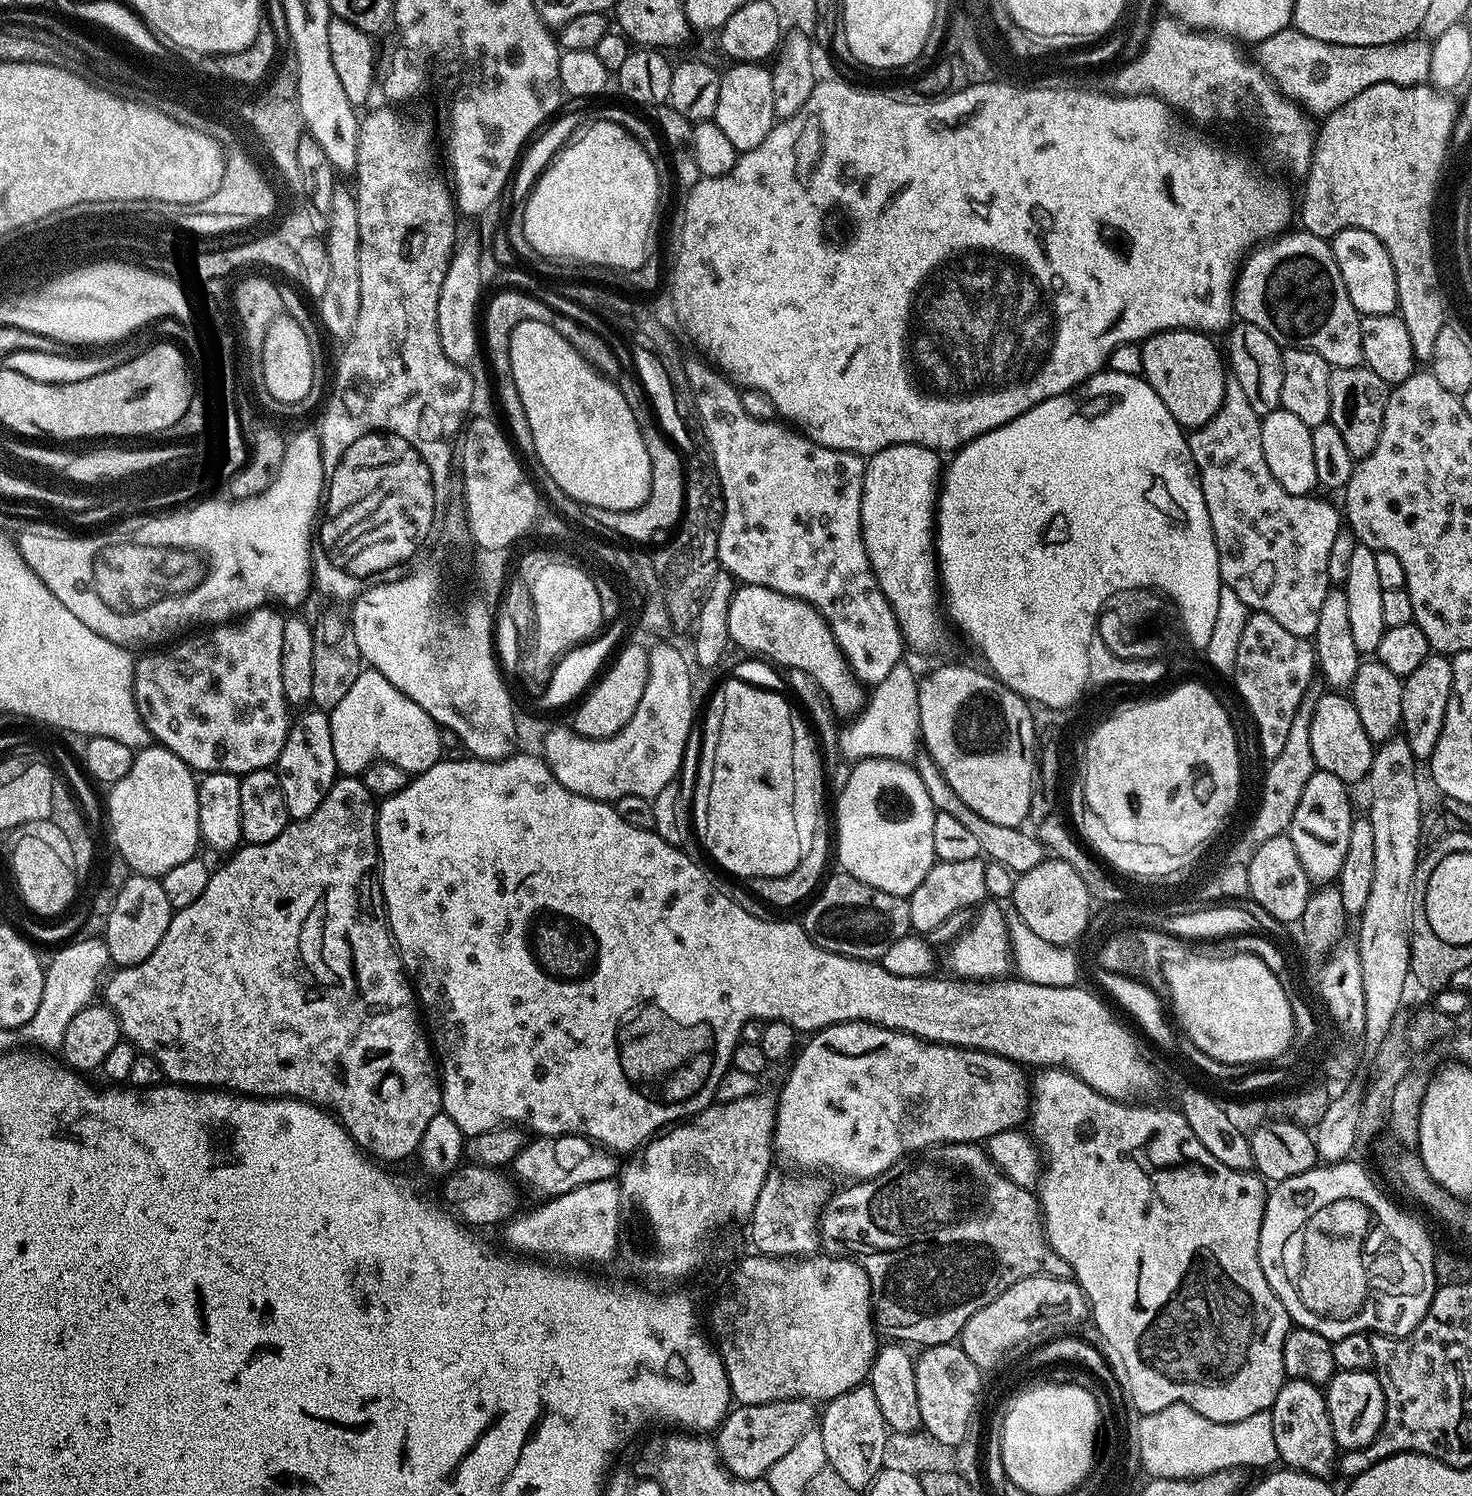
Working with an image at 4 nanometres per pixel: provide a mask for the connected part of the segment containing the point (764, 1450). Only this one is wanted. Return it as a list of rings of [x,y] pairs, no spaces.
[[[793,1398],[791,1400],[775,1400],[769,1404],[742,1404],[733,1407],[724,1417],[714,1436],[716,1450],[720,1454],[723,1467],[735,1479],[759,1480],[784,1454],[789,1453],[798,1440],[814,1427],[818,1420],[818,1408],[813,1401]]]

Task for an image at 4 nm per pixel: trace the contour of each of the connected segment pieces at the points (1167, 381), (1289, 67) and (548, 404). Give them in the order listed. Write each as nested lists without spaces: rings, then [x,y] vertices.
[[[1177,327],[1175,330],[1154,331],[1139,345],[1143,379],[1156,391],[1158,398],[1162,398],[1166,410],[1170,410],[1172,417],[1188,430],[1205,424],[1220,409],[1220,403],[1224,400],[1226,360],[1222,352],[1216,349],[1212,339],[1213,337],[1203,330]]]
[[[1289,26],[1263,41],[1264,60],[1272,67],[1271,79],[1285,96],[1296,102],[1310,104],[1319,114],[1341,108],[1354,94],[1362,94],[1375,84],[1422,84],[1429,79],[1432,46],[1427,39],[1405,38],[1393,44],[1331,44],[1310,38]]]
[[[523,320],[518,322],[518,326],[514,326],[514,330],[510,334],[510,362],[512,363],[512,377],[518,386],[520,403],[526,410],[528,431],[532,433],[532,445],[536,448],[535,459],[538,461],[539,467],[544,468],[546,474],[550,474],[550,478],[554,478],[554,482],[558,482],[561,490],[568,495],[569,501],[576,503],[577,500],[580,504],[588,504],[587,507],[592,510],[596,507],[602,507],[614,511],[626,511],[642,506],[650,494],[651,486],[648,443],[642,438],[638,422],[634,418],[626,398],[621,395],[619,387],[616,387],[584,361],[574,346],[566,338],[562,337],[561,334],[558,334],[558,330],[554,330],[550,325],[538,322],[537,320]]]

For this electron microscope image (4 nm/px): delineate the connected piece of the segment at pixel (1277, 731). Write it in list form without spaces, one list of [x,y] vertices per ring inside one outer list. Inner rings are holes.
[[[1256,610],[1249,615],[1246,630],[1242,630],[1242,642],[1238,642],[1234,679],[1256,723],[1265,761],[1271,762],[1282,754],[1286,734],[1290,734],[1290,722],[1294,722],[1302,698],[1313,687],[1312,675],[1315,677],[1317,672],[1316,650],[1311,639],[1295,636],[1266,612]]]

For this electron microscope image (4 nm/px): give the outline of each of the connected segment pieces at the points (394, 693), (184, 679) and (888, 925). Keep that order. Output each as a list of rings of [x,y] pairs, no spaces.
[[[365,667],[354,678],[354,686],[350,686],[350,691],[346,693],[346,698],[338,702],[330,710],[330,721],[332,723],[332,741],[334,742],[334,758],[337,769],[344,774],[360,774],[369,764],[379,757],[385,764],[398,766],[409,774],[419,774],[425,772],[430,766],[440,763],[442,753],[440,753],[440,735],[442,729],[418,702],[414,702],[406,694],[401,692],[386,679],[382,673],[375,668]]]
[[[271,607],[254,608],[239,622],[228,622],[223,626],[211,629],[209,636],[196,636],[193,640],[184,640],[181,644],[173,643],[169,652],[164,650],[152,650],[149,656],[144,656],[134,664],[134,691],[136,693],[136,710],[145,729],[149,728],[157,736],[163,747],[169,748],[179,760],[184,761],[189,768],[200,774],[210,772],[235,772],[243,774],[253,772],[259,768],[272,768],[276,759],[280,756],[282,746],[288,737],[290,727],[290,705],[284,698],[282,690],[282,626],[285,622],[283,615],[271,612]]]
[[[840,870],[837,873],[837,876],[829,875],[823,881],[822,887],[815,893],[814,899],[807,905],[808,913],[802,917],[804,932],[815,944],[827,952],[833,952],[839,956],[849,956],[855,960],[879,961],[886,954],[886,950],[890,950],[890,946],[894,946],[894,942],[898,942],[898,938],[907,936],[913,931],[908,900],[898,894],[878,890],[874,886],[854,878],[849,872]]]

